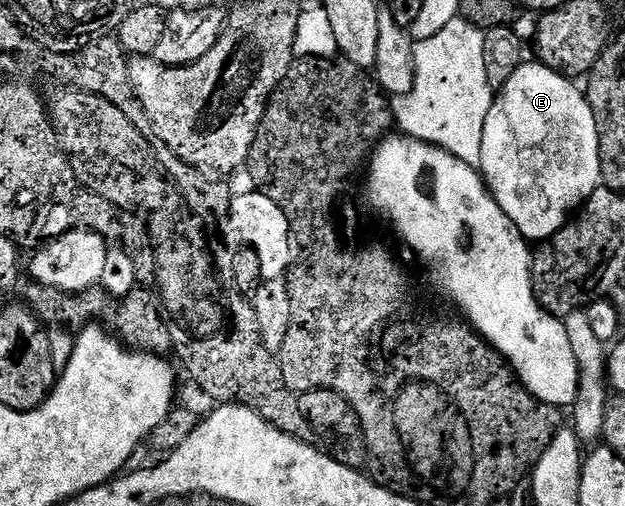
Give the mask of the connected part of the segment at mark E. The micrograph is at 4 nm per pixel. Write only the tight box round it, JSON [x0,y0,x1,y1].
[479,65,602,241]

